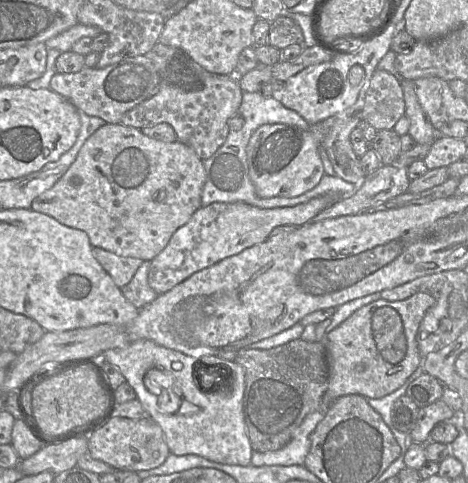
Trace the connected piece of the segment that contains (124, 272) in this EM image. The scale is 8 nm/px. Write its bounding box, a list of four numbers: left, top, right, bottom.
[93,247,143,288]

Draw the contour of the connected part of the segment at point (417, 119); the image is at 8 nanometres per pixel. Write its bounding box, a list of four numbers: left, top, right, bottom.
[400,78,438,144]

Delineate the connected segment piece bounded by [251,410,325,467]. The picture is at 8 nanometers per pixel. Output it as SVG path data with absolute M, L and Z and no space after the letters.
M323 410L310 413L286 446L271 452L253 451L251 464L256 467L304 465L310 451L311 435L324 416Z

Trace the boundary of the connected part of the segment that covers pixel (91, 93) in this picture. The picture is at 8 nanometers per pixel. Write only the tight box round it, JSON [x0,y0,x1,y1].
[50,56,159,123]

